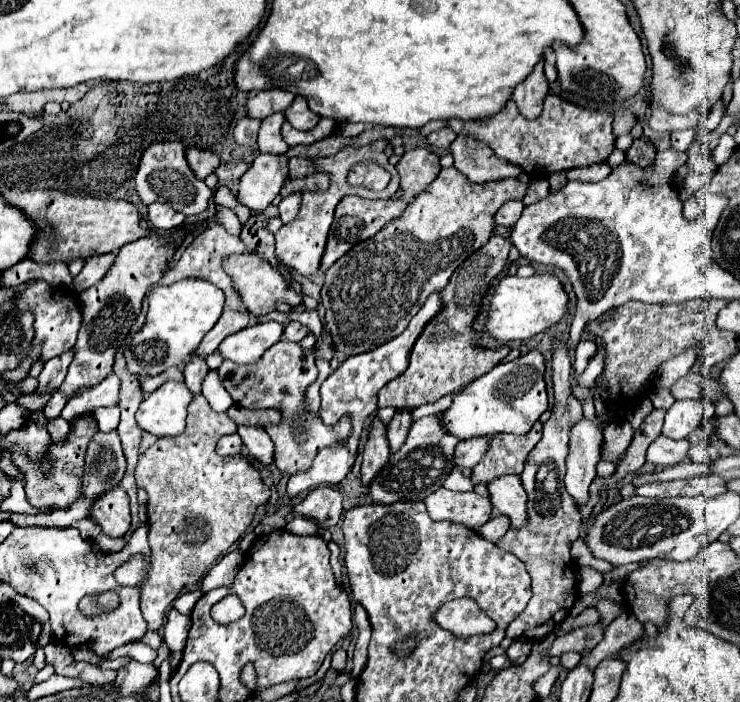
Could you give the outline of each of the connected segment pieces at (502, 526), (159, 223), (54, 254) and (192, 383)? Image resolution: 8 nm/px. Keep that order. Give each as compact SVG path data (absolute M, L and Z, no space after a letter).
M495 516L495 518L491 518L491 520L479 530L479 534L481 534L485 540L497 542L497 540L509 530L509 526L511 526L511 522L509 522L507 516Z
M153 202L149 204L149 214L147 214L147 220L153 228L157 230L173 230L177 226L183 224L185 220L185 214L173 210L169 204L159 204L159 202Z
M9 190L5 192L5 198L9 204L31 216L31 220L37 220L37 226L43 228L43 234L37 236L37 244L33 246L33 260L39 262L85 260L95 254L119 250L125 244L151 234L149 228L141 226L137 206L127 200L97 200L91 196L63 194L59 190Z
M193 356L191 362L185 366L185 370L183 370L183 374L185 374L185 384L191 388L191 392L201 394L201 382L203 382L207 370L209 370L209 368L207 368L203 356Z

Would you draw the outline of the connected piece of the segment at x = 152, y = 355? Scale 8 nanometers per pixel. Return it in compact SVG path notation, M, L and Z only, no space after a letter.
M185 278L171 286L157 286L149 294L149 312L143 328L133 336L131 348L125 350L129 372L155 376L171 366L183 366L203 336L217 324L225 306L225 294L211 282L201 278Z

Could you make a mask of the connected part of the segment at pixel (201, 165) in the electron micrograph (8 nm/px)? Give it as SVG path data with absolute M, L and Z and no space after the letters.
M187 148L185 150L185 158L187 158L189 168L193 170L195 178L199 178L199 180L207 178L219 166L219 162L221 162L213 152L199 150L199 148Z

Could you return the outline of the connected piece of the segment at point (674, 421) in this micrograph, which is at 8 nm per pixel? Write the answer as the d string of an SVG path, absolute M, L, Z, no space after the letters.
M677 400L665 416L663 434L681 440L687 438L695 428L699 428L705 420L715 416L715 408L709 400Z

